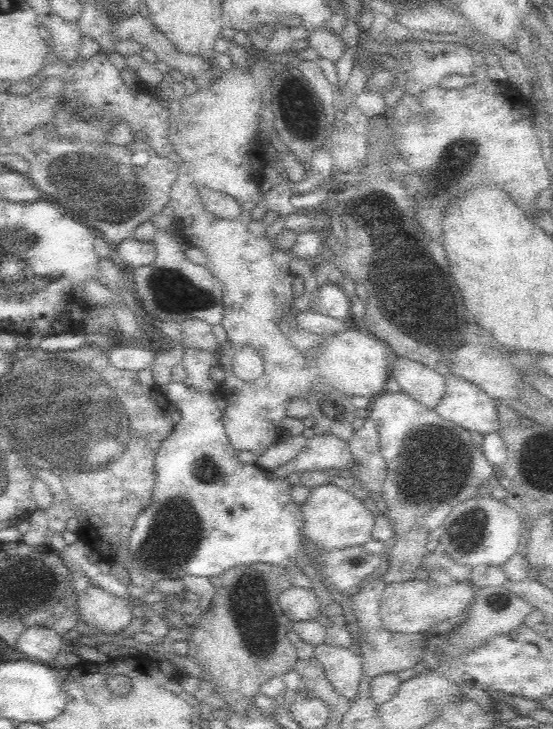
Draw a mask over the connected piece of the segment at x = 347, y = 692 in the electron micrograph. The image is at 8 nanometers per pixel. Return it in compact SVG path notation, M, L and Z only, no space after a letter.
M318 644L313 655L324 667L328 681L340 695L353 701L363 677L363 657L349 648Z

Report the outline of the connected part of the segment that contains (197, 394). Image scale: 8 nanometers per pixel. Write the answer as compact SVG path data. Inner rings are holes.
M169 382L161 389L170 402L178 405L181 418L156 452L154 504L138 515L132 527L127 550L132 564L156 582L164 578L182 579L186 574L212 578L228 566L250 562L270 562L292 570L310 564L310 556L315 560L314 554L308 554L308 548L314 550L313 546L306 546L304 542L306 527L302 506L292 499L295 482L290 484L288 477L278 477L272 471L252 463L243 464L238 459L237 450L226 436L223 410L215 403L217 392L190 390L179 382Z

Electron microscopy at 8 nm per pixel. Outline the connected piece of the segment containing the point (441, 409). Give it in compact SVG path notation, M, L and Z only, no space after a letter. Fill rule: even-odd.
M454 373L445 376L445 386L442 400L436 403L436 412L442 418L458 422L470 432L488 434L499 430L496 399L490 398L473 382Z

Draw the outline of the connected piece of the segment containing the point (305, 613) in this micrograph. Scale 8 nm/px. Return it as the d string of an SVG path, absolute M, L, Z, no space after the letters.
M306 584L302 588L294 585L286 588L279 596L278 605L291 622L314 620L320 614L318 596Z

